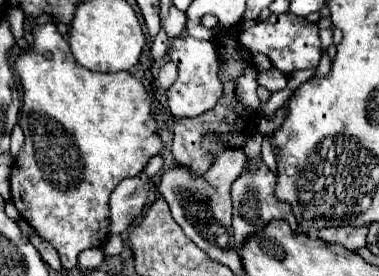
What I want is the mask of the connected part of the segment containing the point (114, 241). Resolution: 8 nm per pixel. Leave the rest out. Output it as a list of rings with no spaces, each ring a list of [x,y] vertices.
[[[110,235],[105,241],[103,252],[106,256],[115,256],[115,254],[121,254],[123,247],[124,243],[120,235]]]

